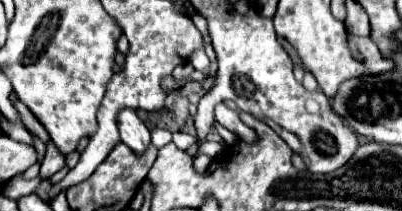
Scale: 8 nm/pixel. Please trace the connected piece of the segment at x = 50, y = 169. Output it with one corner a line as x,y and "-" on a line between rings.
49,140
45,160
41,162
41,176
49,178
49,176
53,176
55,172
59,172
63,166
65,166
65,156
63,156
59,150
55,150
55,144
51,144
51,140

